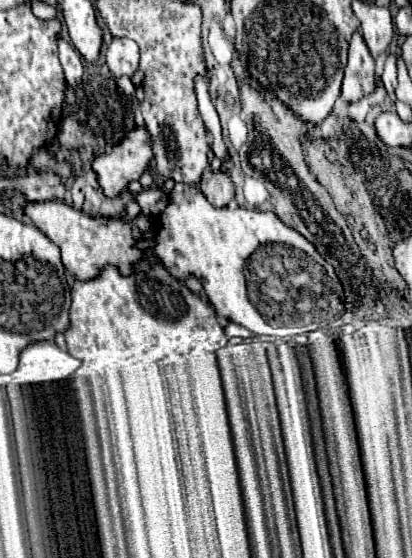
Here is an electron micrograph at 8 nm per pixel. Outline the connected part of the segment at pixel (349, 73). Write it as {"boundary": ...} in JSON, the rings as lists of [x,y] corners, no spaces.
{"boundary":[[[360,31],[352,35],[348,49],[348,65],[344,69],[342,97],[348,103],[356,103],[360,97],[374,89],[374,57],[370,55]]]}

